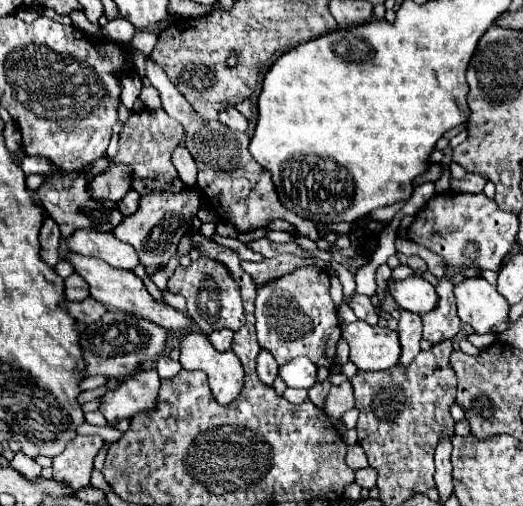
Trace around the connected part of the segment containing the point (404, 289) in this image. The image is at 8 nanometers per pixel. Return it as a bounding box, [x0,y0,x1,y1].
[391,277,439,315]

